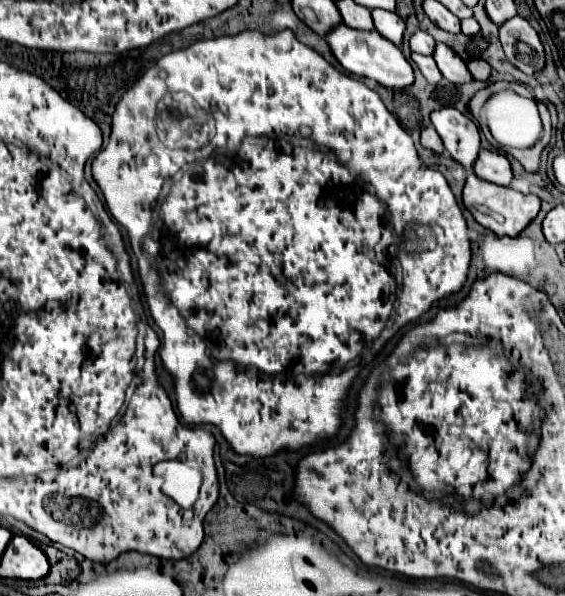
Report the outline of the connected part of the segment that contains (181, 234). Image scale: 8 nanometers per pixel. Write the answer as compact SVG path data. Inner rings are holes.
M241 31L237 35L221 35L221 37L215 37L215 39L203 39L203 41L197 41L193 45L185 47L185 49L179 49L179 51L173 51L173 53L161 57L153 67L149 67L139 77L137 83L133 83L121 95L119 103L115 105L115 113L113 113L113 119L111 119L109 145L95 155L95 159L91 163L91 175L93 175L93 179L97 181L97 185L101 187L103 195L105 195L105 203L109 207L109 213L127 231L131 250L137 259L138 278L154 322L161 329L159 355L161 355L161 363L163 363L165 371L173 379L173 389L175 389L175 395L177 395L177 407L179 407L179 413L181 413L183 421L187 425L215 425L221 431L221 435L225 437L225 441L229 441L229 447L235 453L241 453L241 455L271 457L273 453L281 453L281 449L299 451L303 447L335 439L339 429L343 427L346 412L350 408L346 400L349 388L354 382L353 379L355 379L353 378L353 361L359 359L361 355L363 355L362 360L364 362L373 361L368 359L369 350L371 355L378 355L384 345L395 335L396 331L409 325L409 323L419 321L435 303L439 303L439 301L447 299L449 295L457 293L457 289L463 289L463 285L467 281L467 273L469 273L469 265L471 265L471 239L467 235L465 217L463 217L463 213L461 213L461 209L457 205L457 199L455 199L449 183L445 181L445 177L437 169L431 169L431 167L423 165L423 161L419 159L419 155L415 151L413 139L403 131L403 127L387 111L381 97L373 89L369 89L365 83L357 81L355 77L349 77L349 75L337 71L317 51L313 51L311 47L297 41L297 37L291 31L279 31L279 33L273 33L273 35L265 35L265 33L259 33L259 31ZM177 91L189 93L199 103L201 109L205 109L205 111L209 111L213 115L215 127L217 127L215 145L205 146L213 153L199 159L199 161L195 161L193 165L189 165L183 171L183 175L177 181L171 183L171 189L169 189L169 193L165 197L165 207L163 207L163 211L165 211L165 229L153 229L147 235L147 231L151 227L153 205L155 205L155 201L159 197L159 191L161 191L165 179L175 175L179 171L179 165L183 163L183 153L179 153L179 155L171 153L169 157L147 157L147 173L145 173L145 153L165 153L163 143L159 141L157 131L155 131L155 107L157 107L157 101L165 93L177 93ZM303 127L311 129L311 137L319 145L295 147L295 145L291 145L287 141L287 137L277 137L277 135L297 135L299 129L303 129ZM219 143L239 143L239 145L223 161L217 161L215 150L216 145L219 145ZM387 205L389 205L389 217L393 217L395 229L401 229L401 243L407 243L407 247L401 245L398 256L397 245L395 245L395 229L391 227L391 221L387 217ZM413 237L423 237L423 249L419 249L419 253L417 253L417 249L409 249L409 241L413 241ZM141 241L143 241L143 247L145 247L147 255L153 259L157 271L153 269L149 257L141 249ZM397 258L401 261L404 277L403 291L400 294L397 294L397 267L395 267ZM157 273L159 273L159 277L163 281L169 281L169 285L163 285L165 291L161 287L161 281L159 281ZM185 325L189 329L193 329L197 335L201 335L201 337L191 333ZM241 369L255 371L259 375L245 373Z

